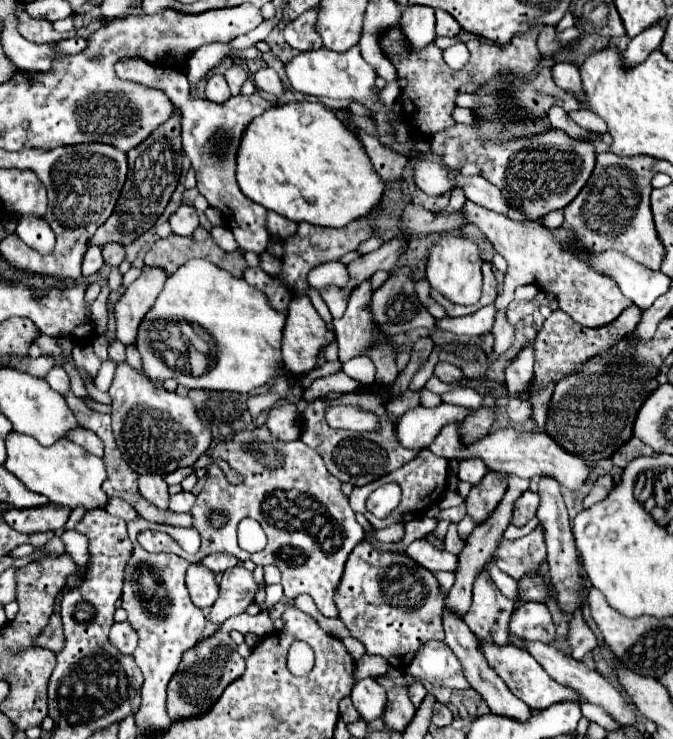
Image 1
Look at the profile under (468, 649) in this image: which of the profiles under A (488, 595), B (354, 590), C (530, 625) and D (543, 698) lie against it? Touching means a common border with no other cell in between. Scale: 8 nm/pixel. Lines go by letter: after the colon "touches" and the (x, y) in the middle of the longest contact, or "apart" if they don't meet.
A: touches (470, 629)
B: touches (442, 624)
C: apart
D: touches (501, 677)

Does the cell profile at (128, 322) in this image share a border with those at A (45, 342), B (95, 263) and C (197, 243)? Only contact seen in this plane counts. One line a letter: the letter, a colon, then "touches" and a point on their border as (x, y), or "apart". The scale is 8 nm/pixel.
A: apart
B: apart
C: touches (157, 266)

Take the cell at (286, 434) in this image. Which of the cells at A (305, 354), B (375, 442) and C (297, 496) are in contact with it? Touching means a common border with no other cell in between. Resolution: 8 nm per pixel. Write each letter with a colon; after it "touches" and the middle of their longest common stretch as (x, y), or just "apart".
A: apart
B: touches (301, 425)
C: touches (277, 437)

